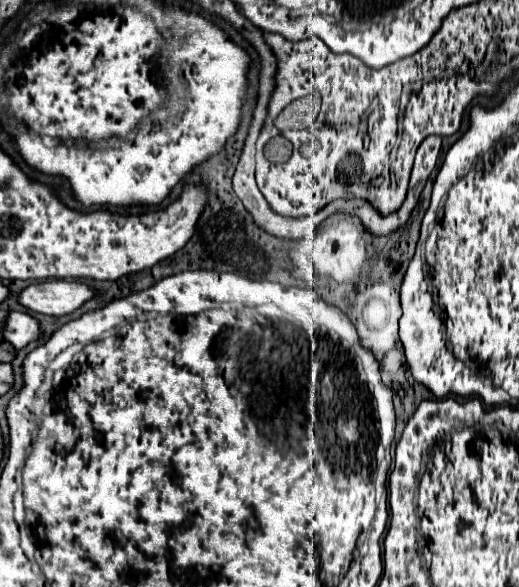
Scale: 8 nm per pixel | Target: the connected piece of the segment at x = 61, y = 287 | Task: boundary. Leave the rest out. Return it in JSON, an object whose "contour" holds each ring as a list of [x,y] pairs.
{"contour":[[[48,280],[26,286],[18,292],[18,304],[26,310],[50,316],[64,316],[90,300],[94,292],[80,282]]]}

